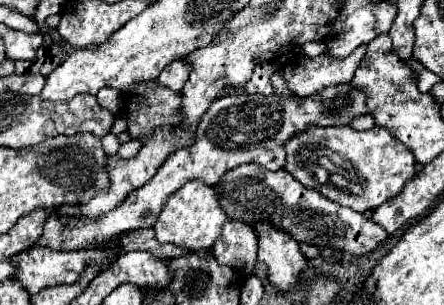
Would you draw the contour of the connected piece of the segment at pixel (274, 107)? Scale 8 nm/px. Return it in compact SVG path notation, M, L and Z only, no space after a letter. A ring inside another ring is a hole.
M350 83L346 85L336 85L330 89L324 89L322 93L314 97L304 97L304 99L280 99L278 95L224 95L224 99L212 101L208 111L202 115L198 123L198 133L194 135L194 143L188 147L176 149L156 171L156 175L142 185L140 189L134 189L132 193L126 195L126 199L112 211L98 215L98 217L82 217L74 215L68 217L64 223L60 219L58 209L50 211L50 217L44 223L44 233L38 237L34 245L44 245L50 249L58 251L74 251L74 249L94 249L102 247L106 241L112 237L124 233L124 231L134 231L134 229L146 229L152 227L158 219L158 213L170 197L170 193L178 191L186 181L198 179L204 181L206 185L214 185L222 173L230 171L236 165L242 163L258 163L270 171L282 169L284 167L284 141L306 129L310 123L314 125L348 125L350 117L358 117L366 113L364 97L362 93L354 93L350 89Z

